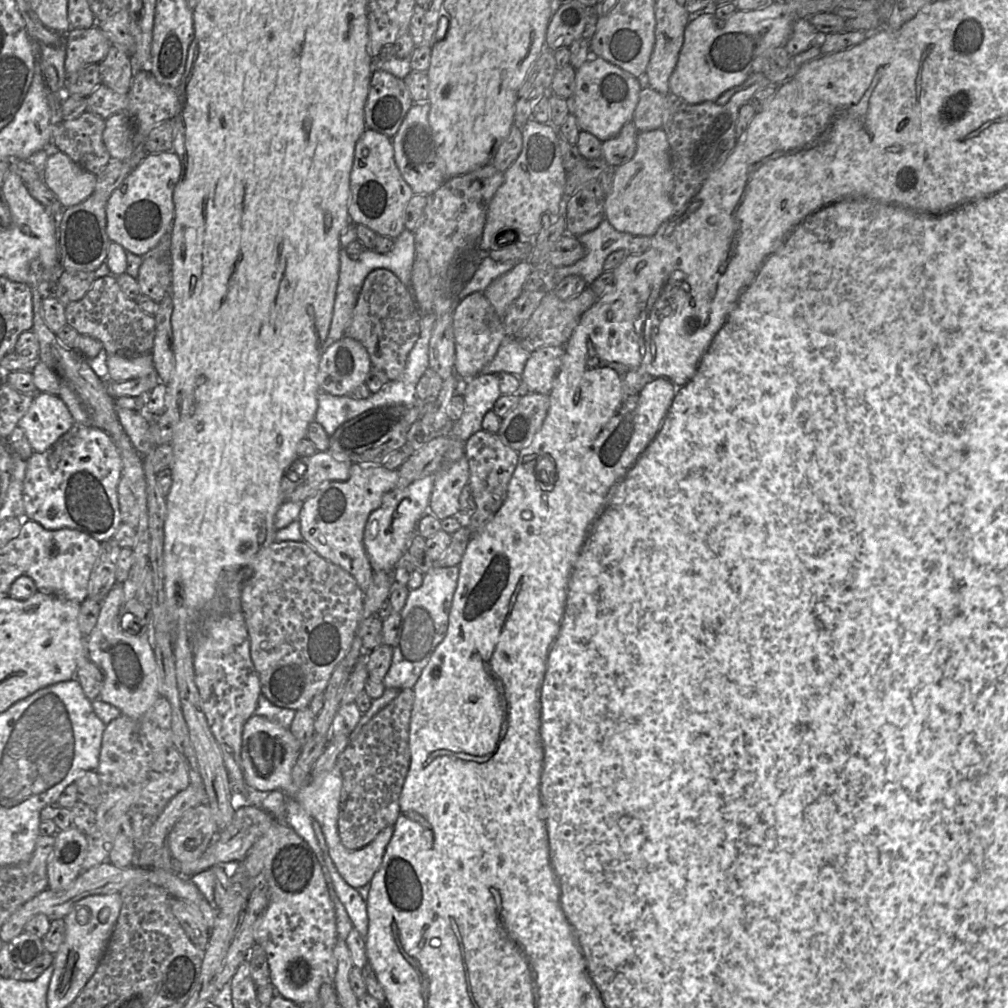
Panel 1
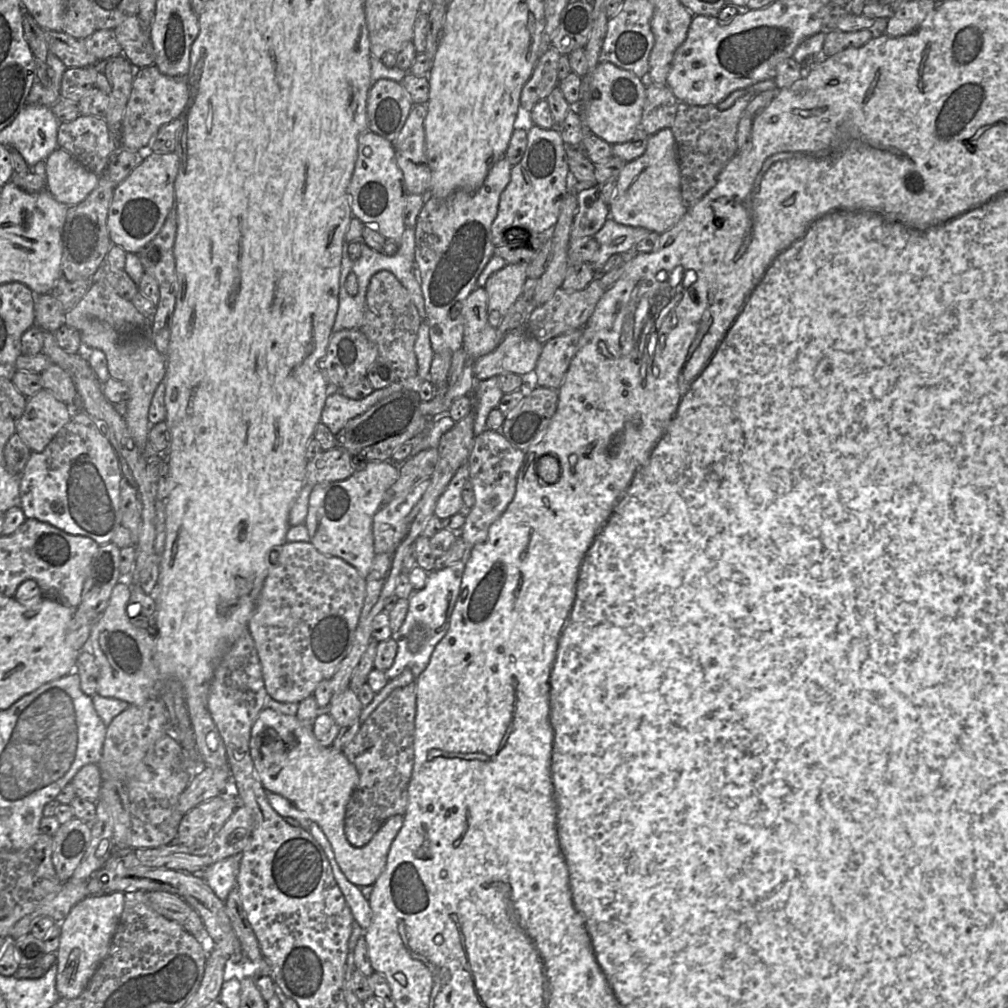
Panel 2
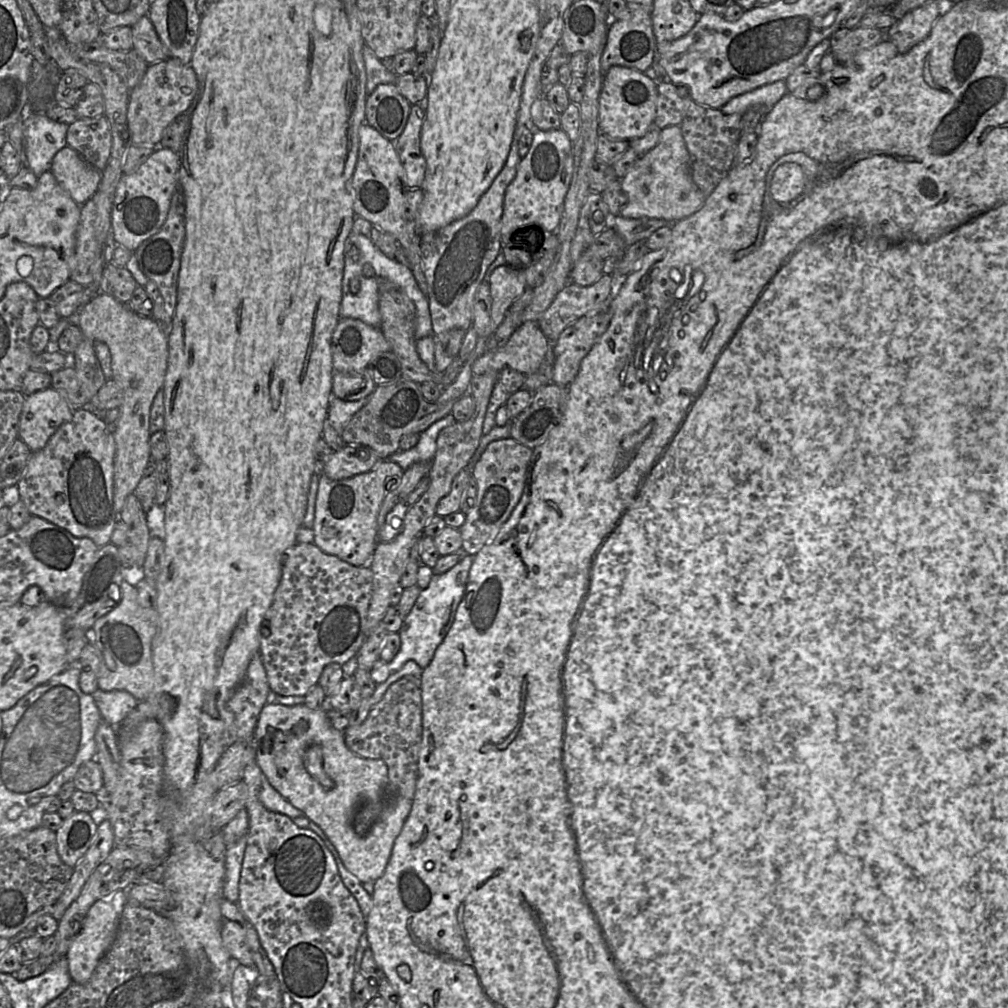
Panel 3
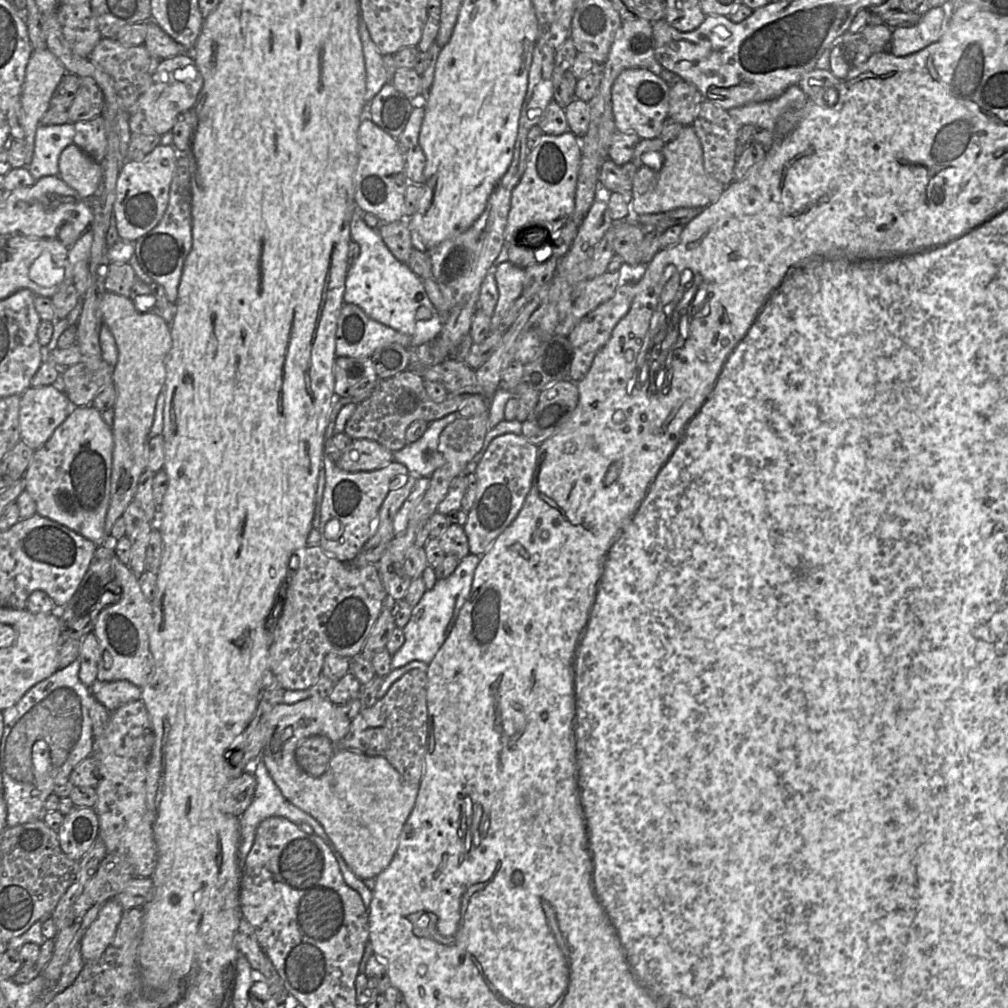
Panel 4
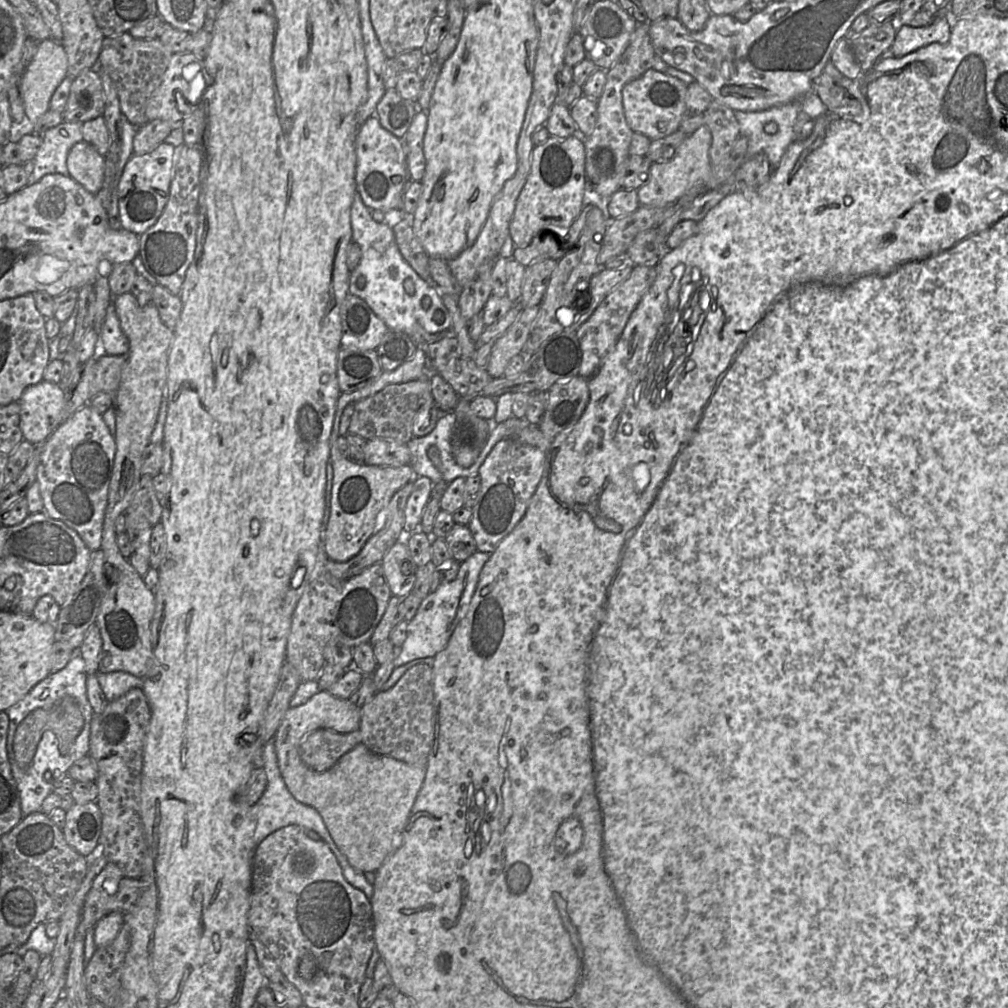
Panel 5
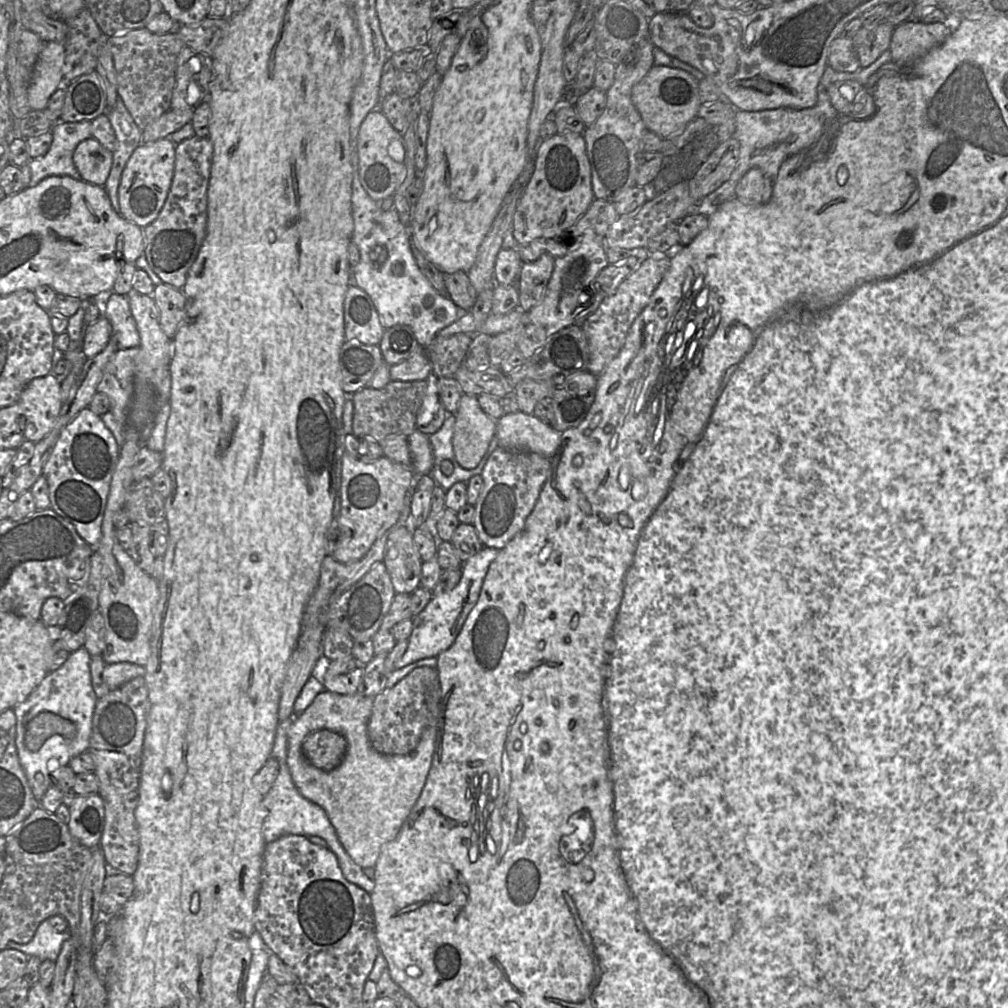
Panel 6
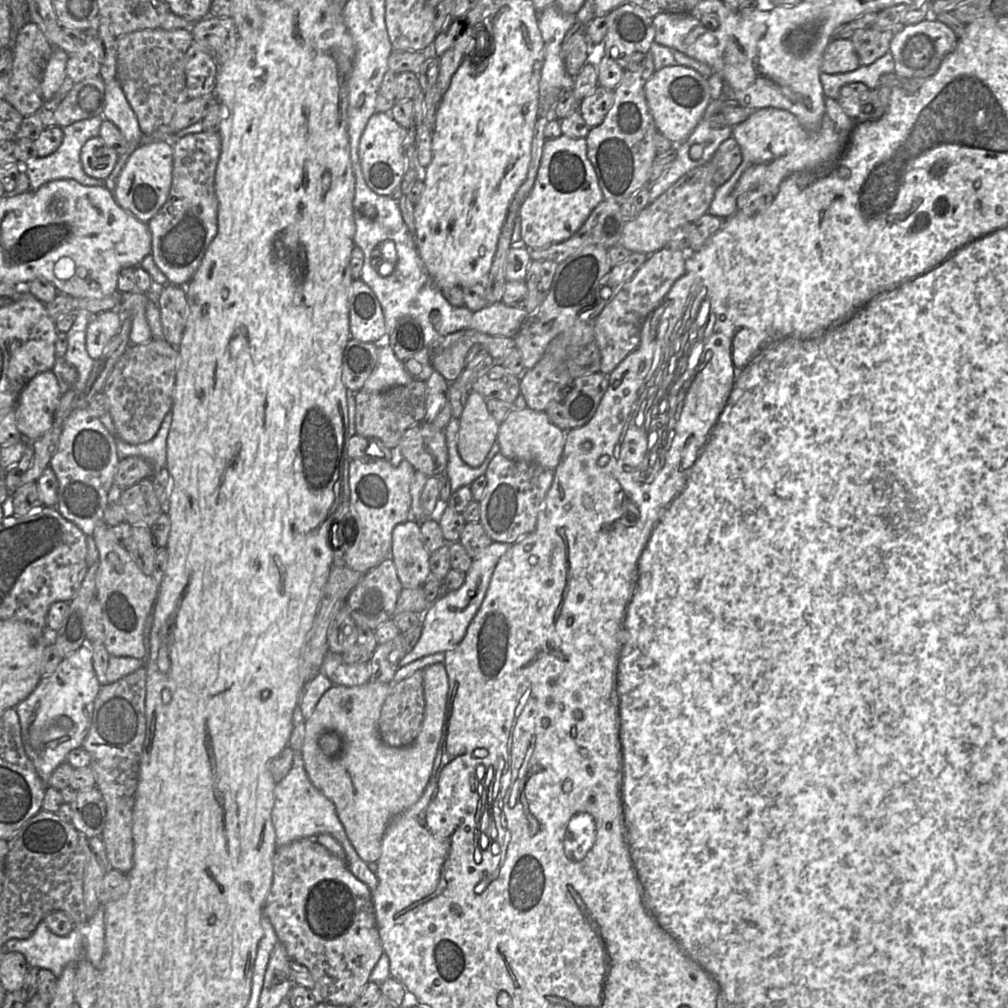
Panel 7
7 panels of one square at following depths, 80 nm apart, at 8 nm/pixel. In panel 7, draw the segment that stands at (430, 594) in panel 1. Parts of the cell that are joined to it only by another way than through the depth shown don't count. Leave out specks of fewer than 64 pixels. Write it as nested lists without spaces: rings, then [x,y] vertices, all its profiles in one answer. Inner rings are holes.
[[[492,542],[473,559],[470,569],[466,572],[463,585],[458,590],[442,594],[426,609],[422,615],[423,629],[421,636],[412,650],[399,662],[399,667],[404,667],[413,661],[435,653],[445,653],[461,642],[485,598],[498,561],[510,546],[511,544],[507,543]]]

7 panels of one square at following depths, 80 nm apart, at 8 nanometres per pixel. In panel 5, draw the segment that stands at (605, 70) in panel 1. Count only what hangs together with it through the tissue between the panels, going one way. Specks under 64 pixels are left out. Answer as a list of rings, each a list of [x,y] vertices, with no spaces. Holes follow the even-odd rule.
[[[654,69],[627,83],[622,90],[622,103],[626,122],[633,132],[647,136],[651,141],[678,131],[687,111],[687,84]]]

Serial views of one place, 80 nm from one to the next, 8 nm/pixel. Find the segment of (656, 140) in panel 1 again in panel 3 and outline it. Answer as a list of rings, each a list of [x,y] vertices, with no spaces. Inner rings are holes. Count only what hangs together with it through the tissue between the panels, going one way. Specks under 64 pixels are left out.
[[[679,125],[661,129],[657,145],[640,155],[621,179],[621,190],[627,196],[627,203],[620,210],[620,216],[624,218],[657,218],[678,222],[701,208],[707,197],[691,179],[690,155]]]

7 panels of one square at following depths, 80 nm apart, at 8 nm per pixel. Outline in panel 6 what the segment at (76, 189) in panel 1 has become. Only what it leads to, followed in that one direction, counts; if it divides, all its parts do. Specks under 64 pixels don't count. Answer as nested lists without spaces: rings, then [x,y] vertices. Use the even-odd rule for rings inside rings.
[[[89,138],[78,144],[73,153],[73,162],[83,181],[103,186],[112,167],[113,153],[97,139]]]

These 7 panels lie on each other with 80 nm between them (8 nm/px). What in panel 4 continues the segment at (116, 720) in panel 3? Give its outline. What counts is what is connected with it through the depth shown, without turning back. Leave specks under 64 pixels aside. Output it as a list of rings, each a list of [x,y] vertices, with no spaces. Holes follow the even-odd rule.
[[[95,680],[91,686],[93,697],[109,712],[113,712],[130,702],[140,700],[141,690],[127,680],[103,682]]]

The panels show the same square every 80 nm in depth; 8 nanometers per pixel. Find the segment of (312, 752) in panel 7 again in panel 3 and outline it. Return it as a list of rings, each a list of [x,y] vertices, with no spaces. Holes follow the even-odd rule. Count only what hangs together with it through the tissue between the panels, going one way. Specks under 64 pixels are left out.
[[[266,704],[259,714],[253,746],[256,750],[256,763],[271,786],[324,831],[345,868],[360,882],[380,878],[412,806],[412,799],[404,797],[389,797],[386,800],[388,768],[385,762],[365,759],[353,753],[345,744],[344,731],[331,725],[327,707],[312,710],[304,704]],[[311,745],[322,748],[323,775],[312,776],[305,768],[303,755]],[[379,801],[384,802],[381,815],[365,837],[358,836],[353,828],[357,810],[366,802]]]

